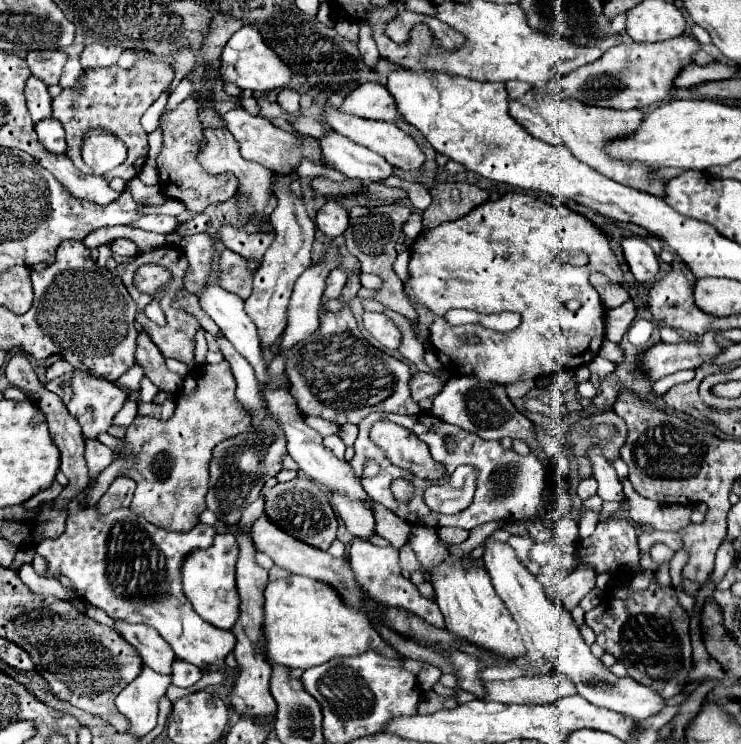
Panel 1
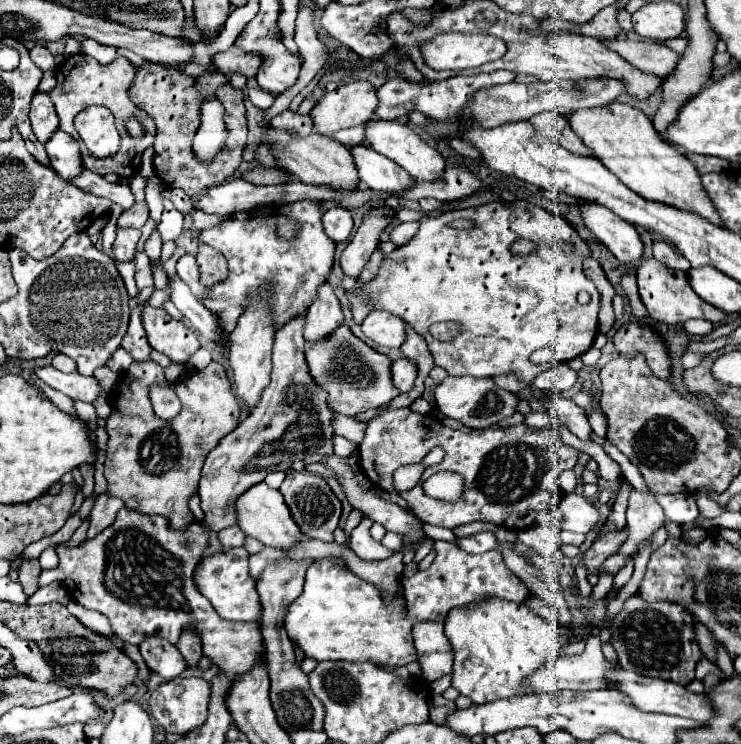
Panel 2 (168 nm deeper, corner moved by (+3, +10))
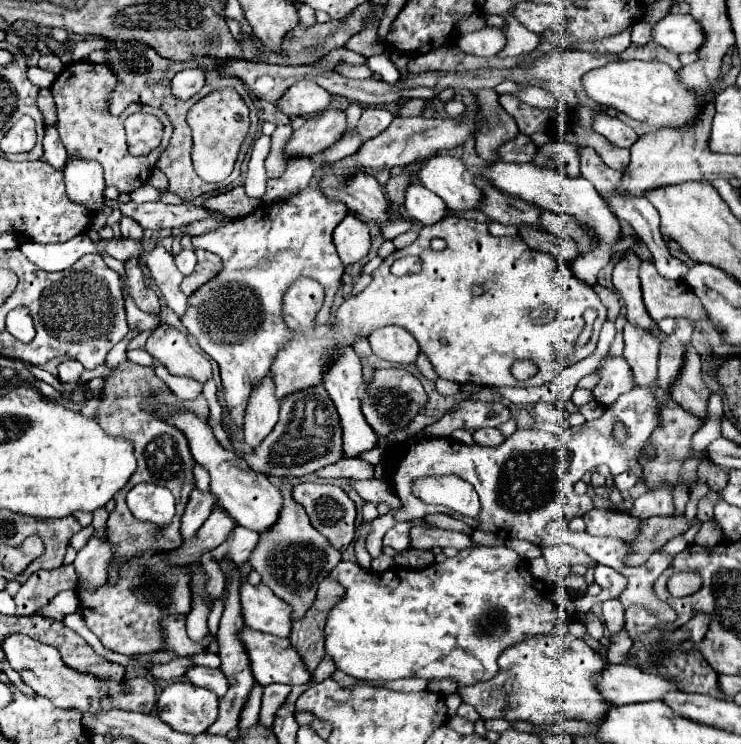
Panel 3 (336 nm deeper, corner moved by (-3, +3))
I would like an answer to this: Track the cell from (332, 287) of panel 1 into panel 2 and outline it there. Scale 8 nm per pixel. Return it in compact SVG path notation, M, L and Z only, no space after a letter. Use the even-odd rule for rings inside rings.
M322 282L318 286L318 294L312 302L312 306L308 308L308 322L306 322L306 330L304 330L304 338L308 342L314 342L326 334L330 334L330 330L338 328L344 320L342 314L342 306L340 300L336 298L332 286L328 282Z

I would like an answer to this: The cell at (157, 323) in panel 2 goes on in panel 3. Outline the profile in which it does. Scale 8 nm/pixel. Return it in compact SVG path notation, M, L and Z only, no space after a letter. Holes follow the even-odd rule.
M156 327L146 343L146 351L156 357L172 375L184 375L200 383L206 383L212 377L210 361L188 343L184 333L174 327Z

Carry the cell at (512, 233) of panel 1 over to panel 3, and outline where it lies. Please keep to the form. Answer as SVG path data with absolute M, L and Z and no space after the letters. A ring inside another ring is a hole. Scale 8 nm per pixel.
M458 215L446 217L440 225L422 227L412 245L388 255L372 273L370 285L338 307L336 319L330 325L318 325L314 321L322 307L322 291L324 287L318 281L300 277L288 287L282 299L282 315L294 339L278 351L270 367L278 401L322 385L324 373L340 357L342 347L352 347L356 337L368 337L386 325L410 327L408 331L420 343L422 353L442 379L482 387L538 387L556 379L568 365L592 355L600 325L606 321L606 307L592 287L572 277L570 269L554 255L532 251L522 239L494 237L484 223ZM436 237L448 243L444 251L428 247ZM404 255L418 255L422 259L422 271L404 277L392 275L392 263ZM478 283L484 285L486 293L474 297L472 285ZM586 309L598 313L594 333L586 347L572 351L572 343L584 327L582 313ZM440 337L448 341L446 347L442 347ZM558 353L568 353L566 361L558 361ZM516 359L532 359L538 365L538 373L526 381L516 381L510 373L510 365Z

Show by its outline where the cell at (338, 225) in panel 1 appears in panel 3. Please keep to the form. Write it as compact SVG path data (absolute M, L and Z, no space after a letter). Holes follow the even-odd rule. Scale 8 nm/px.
M346 215L334 229L334 245L344 265L358 263L370 251L370 229L354 215Z

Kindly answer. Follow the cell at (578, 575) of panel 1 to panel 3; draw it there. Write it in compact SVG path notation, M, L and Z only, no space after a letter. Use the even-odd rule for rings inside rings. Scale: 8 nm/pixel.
M686 515L672 517L650 517L644 521L644 529L640 529L640 537L634 543L628 543L632 549L632 557L628 557L628 565L638 565L648 557L648 553L658 551L670 539L684 535L698 519L686 519Z

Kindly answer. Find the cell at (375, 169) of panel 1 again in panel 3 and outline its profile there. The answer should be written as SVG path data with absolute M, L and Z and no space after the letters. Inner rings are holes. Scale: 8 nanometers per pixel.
M414 183L406 189L406 209L408 217L418 225L434 225L448 217L446 203L424 185Z

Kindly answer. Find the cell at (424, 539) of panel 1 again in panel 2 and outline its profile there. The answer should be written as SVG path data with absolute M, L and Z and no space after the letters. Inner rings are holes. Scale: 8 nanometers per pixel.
M436 540L436 560L424 572L416 572L412 578L399 580L398 591L392 606L386 606L380 598L380 592L370 586L368 582L360 580L348 568L340 568L328 560L314 562L304 578L302 594L288 606L284 618L284 630L288 638L308 656L314 660L350 660L350 662L374 662L380 666L404 666L416 660L414 644L412 644L412 624L420 620L444 620L448 610L460 604L474 602L478 596L500 596L514 602L524 602L528 590L522 586L518 578L510 574L504 566L504 560L498 552L484 552L484 554L468 554L452 542Z

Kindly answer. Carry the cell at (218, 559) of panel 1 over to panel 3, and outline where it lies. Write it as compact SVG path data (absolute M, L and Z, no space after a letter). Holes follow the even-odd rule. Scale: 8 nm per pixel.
M244 563L240 567L242 571L242 613L244 613L244 621L250 629L262 631L262 633L270 633L276 637L290 637L292 631L292 607L288 603L284 603L280 597L276 597L272 593L270 587L266 587L264 583L260 585L250 585L246 581L248 573L252 571L252 567L248 563Z

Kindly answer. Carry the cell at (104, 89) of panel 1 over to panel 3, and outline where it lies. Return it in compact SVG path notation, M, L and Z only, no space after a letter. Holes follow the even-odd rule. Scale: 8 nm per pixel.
M76 61L66 65L52 85L52 95L58 107L58 133L70 157L98 161L104 169L106 185L116 187L118 193L132 193L134 189L138 189L148 181L156 157L160 157L160 153L168 145L168 139L172 135L172 123L161 109L138 103L130 104L119 116L110 115L108 93L112 93L112 89L116 87L114 83L116 83L116 73L112 73L108 65L96 65L88 61ZM140 111L156 115L160 119L164 125L164 139L162 145L154 149L150 155L134 157L128 153L126 132L122 123L128 116Z

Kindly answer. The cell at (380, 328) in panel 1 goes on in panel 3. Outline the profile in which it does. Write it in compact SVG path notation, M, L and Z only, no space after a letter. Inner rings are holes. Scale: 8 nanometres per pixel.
M382 327L378 331L374 331L368 337L374 355L378 355L380 359L386 359L390 363L402 363L402 365L410 365L416 361L420 347L418 341L402 327Z

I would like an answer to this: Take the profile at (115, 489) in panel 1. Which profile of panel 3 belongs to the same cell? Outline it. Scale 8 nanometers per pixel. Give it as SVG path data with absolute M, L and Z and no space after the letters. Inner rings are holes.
M92 537L88 545L78 551L74 567L78 575L78 585L82 585L82 589L96 591L108 581L108 557L112 557L112 545L108 545L108 539Z

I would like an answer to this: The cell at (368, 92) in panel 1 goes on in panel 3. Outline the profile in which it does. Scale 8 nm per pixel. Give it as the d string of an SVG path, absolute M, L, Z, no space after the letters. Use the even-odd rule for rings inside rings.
M326 109L324 113L310 117L300 129L296 129L284 147L286 159L310 157L334 145L348 129L344 111Z

